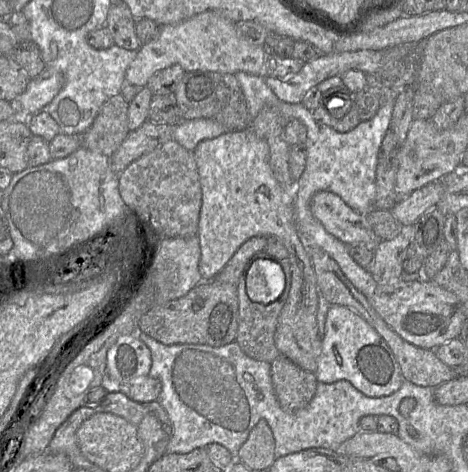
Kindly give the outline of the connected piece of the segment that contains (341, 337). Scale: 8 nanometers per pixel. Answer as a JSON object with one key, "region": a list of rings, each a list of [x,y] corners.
{"region":[[[338,305],[328,309],[315,376],[318,382],[350,382],[367,397],[384,397],[396,392],[403,381],[400,366],[383,338],[356,312]]]}

